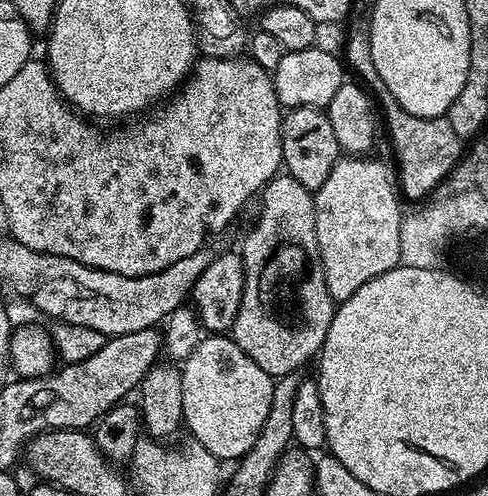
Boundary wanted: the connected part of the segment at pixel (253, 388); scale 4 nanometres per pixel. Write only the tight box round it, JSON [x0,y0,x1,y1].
[181,335,274,462]

